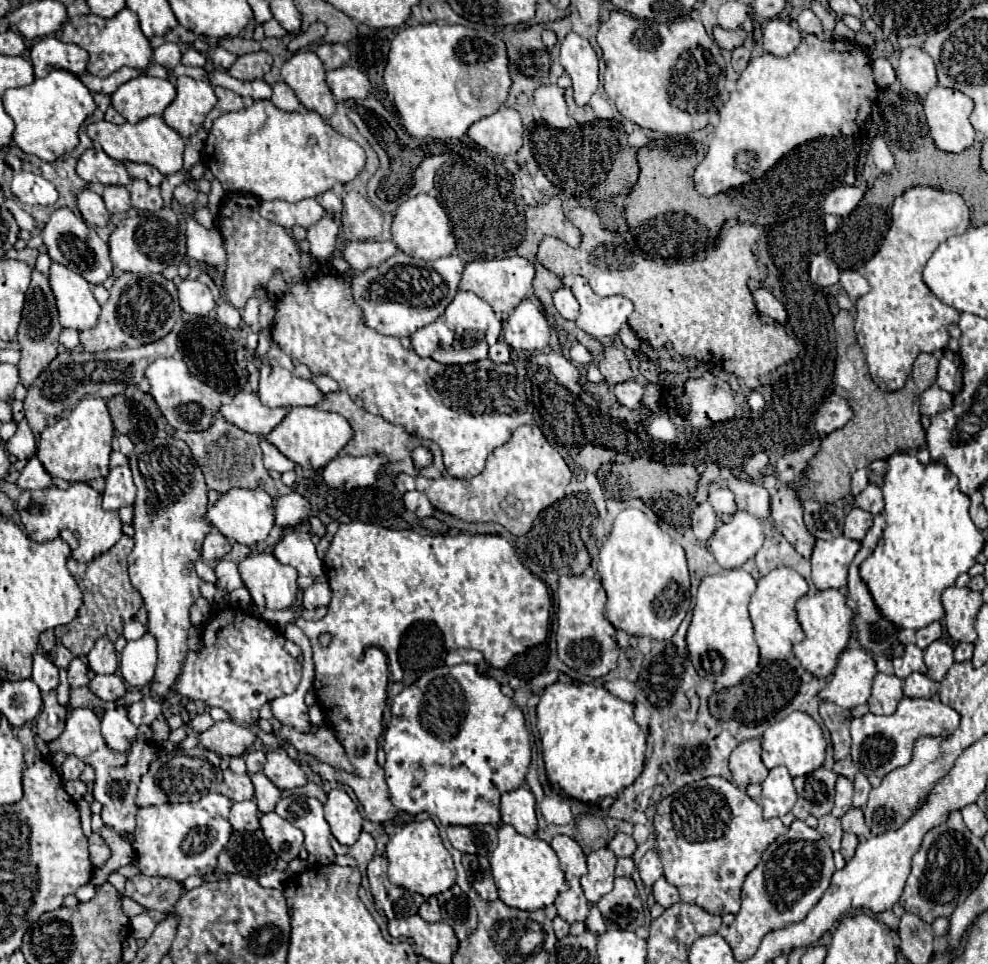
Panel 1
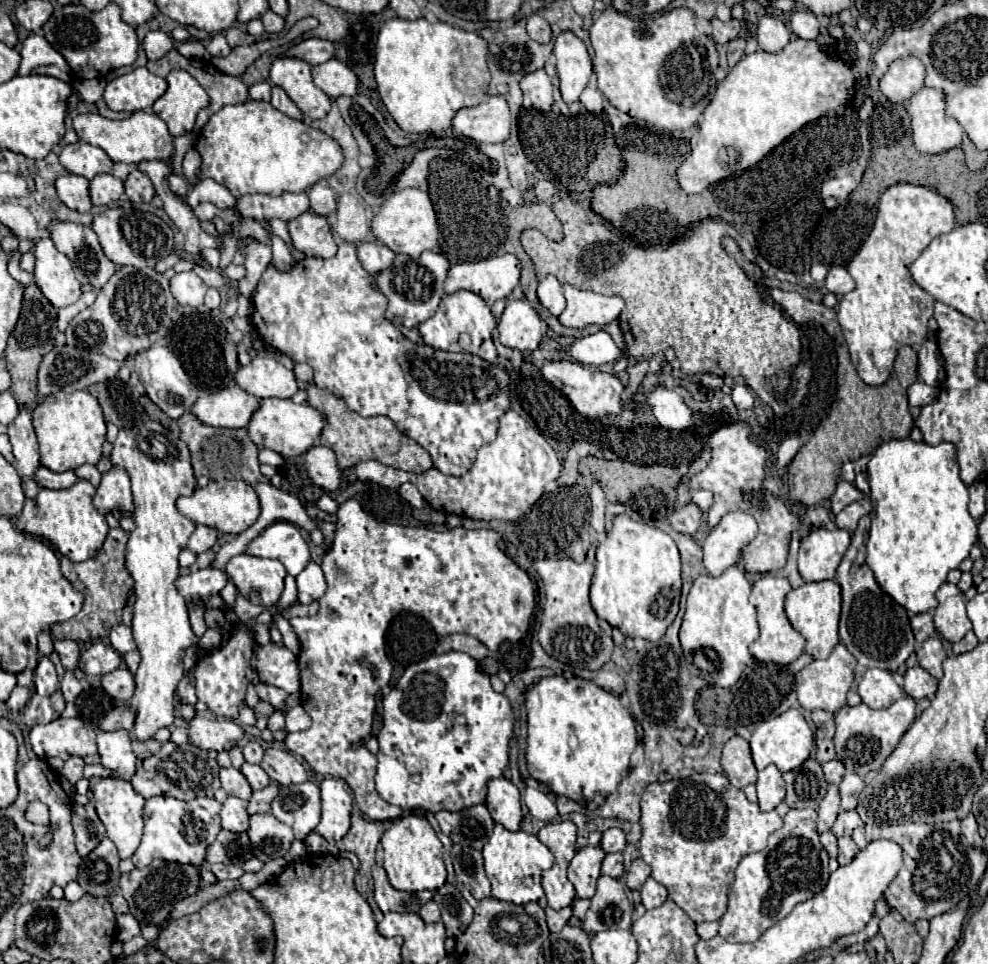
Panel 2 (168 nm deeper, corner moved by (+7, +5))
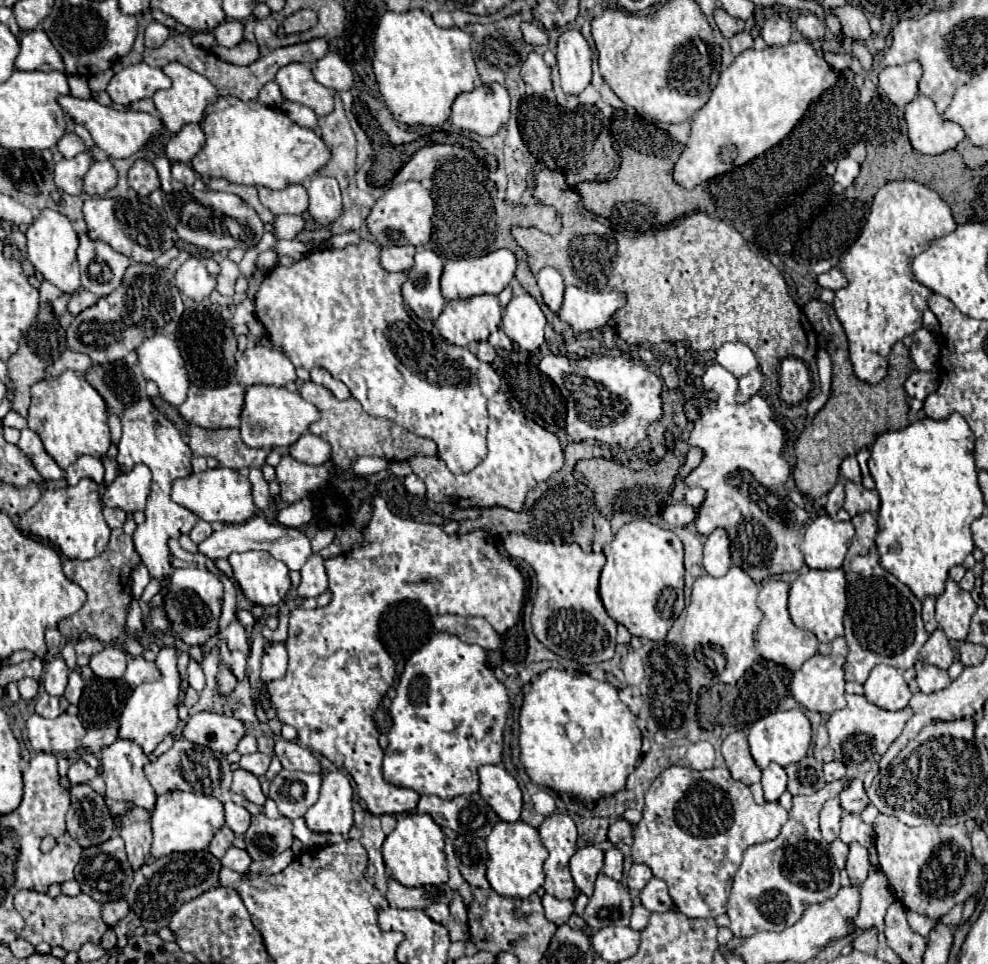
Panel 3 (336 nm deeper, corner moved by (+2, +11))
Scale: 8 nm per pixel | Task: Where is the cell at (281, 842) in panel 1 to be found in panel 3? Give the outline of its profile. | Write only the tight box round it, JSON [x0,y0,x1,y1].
[245,812,293,860]

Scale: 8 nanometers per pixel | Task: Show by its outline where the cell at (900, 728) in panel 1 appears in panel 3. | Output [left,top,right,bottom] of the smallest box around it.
[827,696,913,774]

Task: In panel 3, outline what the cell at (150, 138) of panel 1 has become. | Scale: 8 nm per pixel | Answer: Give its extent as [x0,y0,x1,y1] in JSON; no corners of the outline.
[57,94,161,158]

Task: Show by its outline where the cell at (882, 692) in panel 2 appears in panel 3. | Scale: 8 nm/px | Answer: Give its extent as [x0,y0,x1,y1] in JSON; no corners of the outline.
[865,666,911,710]

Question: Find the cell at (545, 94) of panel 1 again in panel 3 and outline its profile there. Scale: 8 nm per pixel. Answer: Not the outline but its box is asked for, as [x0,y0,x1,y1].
[521,52,551,94]

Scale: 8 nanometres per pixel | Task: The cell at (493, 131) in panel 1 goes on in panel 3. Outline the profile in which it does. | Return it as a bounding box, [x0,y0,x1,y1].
[449,82,509,136]

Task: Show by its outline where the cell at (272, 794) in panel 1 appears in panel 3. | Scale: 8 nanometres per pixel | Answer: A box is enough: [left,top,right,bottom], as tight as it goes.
[239,752,271,778]

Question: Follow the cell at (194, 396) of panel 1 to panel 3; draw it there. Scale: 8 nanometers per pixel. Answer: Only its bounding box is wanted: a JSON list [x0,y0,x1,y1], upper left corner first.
[137,334,189,406]

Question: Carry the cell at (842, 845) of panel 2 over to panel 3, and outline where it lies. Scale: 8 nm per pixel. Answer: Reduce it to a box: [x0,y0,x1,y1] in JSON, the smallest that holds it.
[847,842,869,886]

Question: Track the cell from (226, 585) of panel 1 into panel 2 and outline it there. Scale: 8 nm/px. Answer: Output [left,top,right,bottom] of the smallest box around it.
[176,566,228,602]

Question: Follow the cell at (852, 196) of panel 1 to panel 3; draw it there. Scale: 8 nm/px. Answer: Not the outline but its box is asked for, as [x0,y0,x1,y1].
[833,156,859,188]

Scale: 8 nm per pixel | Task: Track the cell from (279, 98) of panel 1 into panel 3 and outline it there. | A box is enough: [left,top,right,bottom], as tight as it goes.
[283,102,317,128]

